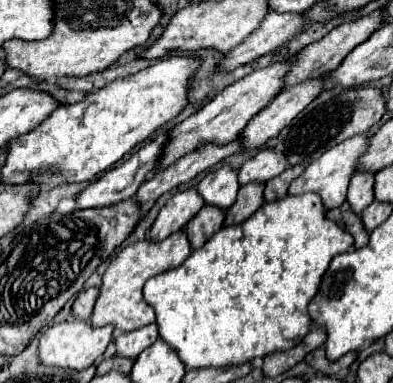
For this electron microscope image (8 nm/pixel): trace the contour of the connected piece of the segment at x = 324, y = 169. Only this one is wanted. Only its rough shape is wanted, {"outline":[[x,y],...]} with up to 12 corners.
{"outline":[[369,133],[339,143],[291,183],[313,191],[327,211],[347,197]]}

